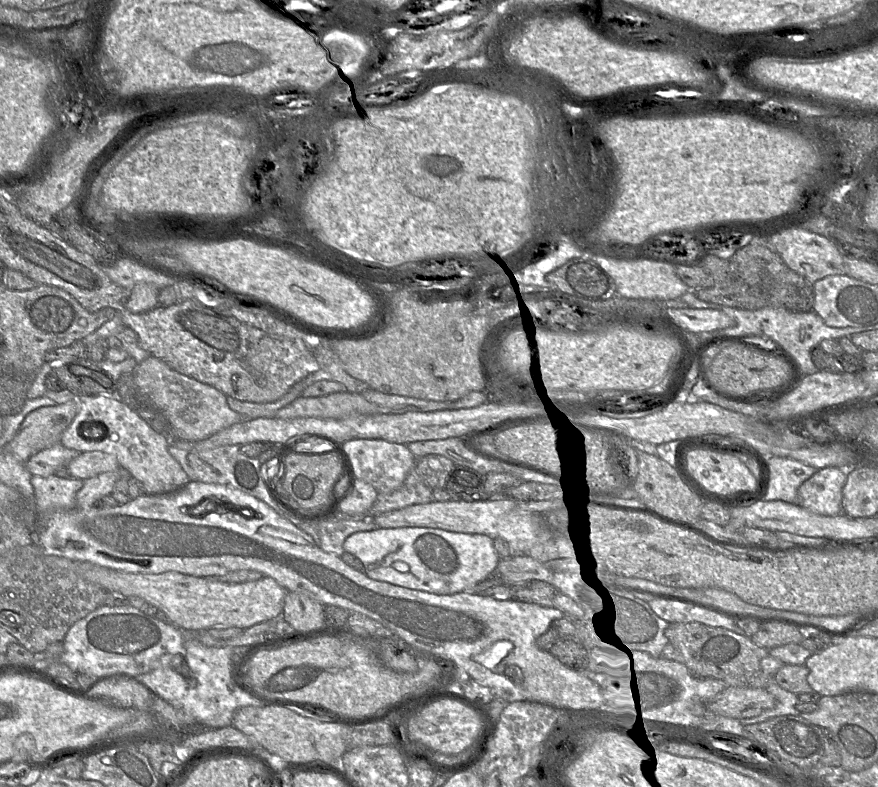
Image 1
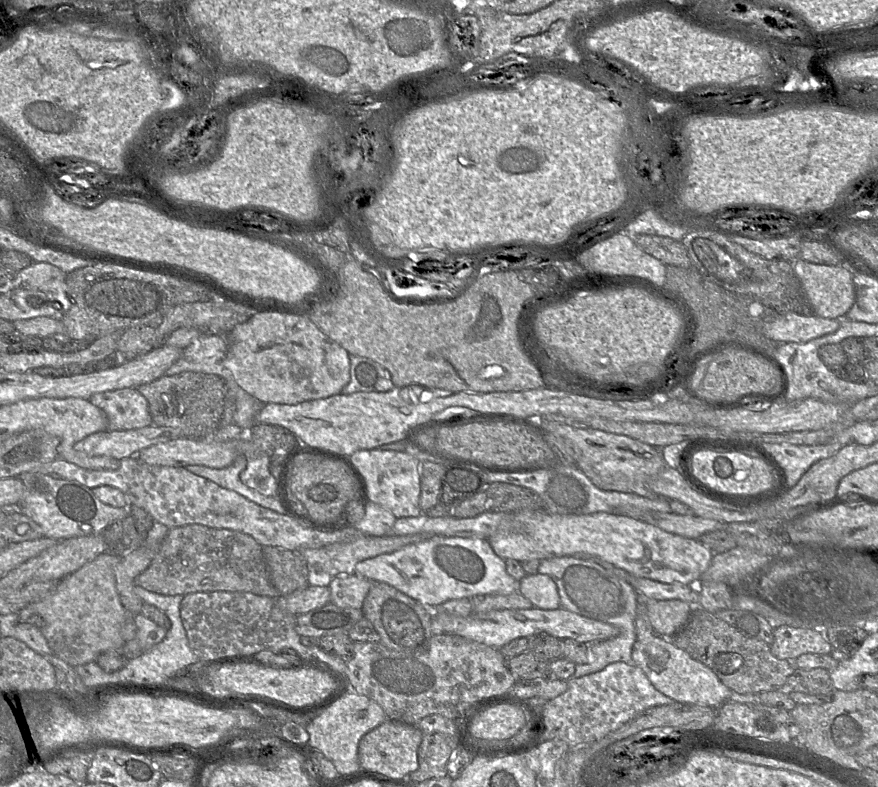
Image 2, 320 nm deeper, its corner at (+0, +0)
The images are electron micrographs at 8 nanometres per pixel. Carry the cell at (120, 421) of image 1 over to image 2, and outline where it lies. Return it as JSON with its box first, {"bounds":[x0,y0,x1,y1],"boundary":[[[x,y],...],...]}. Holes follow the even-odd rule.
{"bounds":[89,388,152,431],"boundary":[[[136,388],[96,393],[89,401],[104,412],[109,431],[139,429],[152,425],[148,402]]]}

